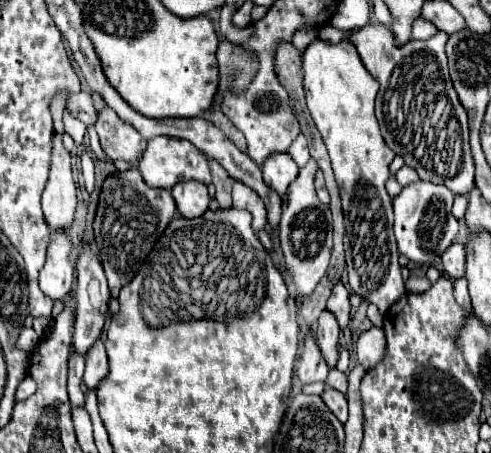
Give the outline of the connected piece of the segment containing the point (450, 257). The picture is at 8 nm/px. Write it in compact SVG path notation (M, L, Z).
M454 242L440 258L442 258L442 266L444 266L446 274L448 274L452 280L464 276L464 260L466 260L464 244Z

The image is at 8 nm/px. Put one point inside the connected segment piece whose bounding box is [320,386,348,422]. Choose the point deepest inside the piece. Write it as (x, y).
(335, 400)

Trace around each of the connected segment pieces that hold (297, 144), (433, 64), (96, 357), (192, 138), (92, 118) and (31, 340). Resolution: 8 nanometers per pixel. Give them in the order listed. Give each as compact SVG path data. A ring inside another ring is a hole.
M298 136L298 138L294 140L294 144L290 146L288 154L290 154L290 156L296 160L296 164L302 168L302 166L310 160L310 150L308 150L306 138L304 138L304 136Z
M368 24L358 32L352 32L350 40L356 44L366 70L380 82L376 118L380 122L380 130L386 144L418 172L420 180L442 182L452 190L452 194L468 194L474 186L474 158L468 140L466 110L462 108L448 74L448 58L444 52L448 36L444 32L438 32L430 40L412 40L398 46L390 28L382 24Z
M102 338L96 340L96 344L86 354L86 372L84 372L84 384L88 388L96 388L98 380L102 380L108 374L108 358L104 350Z
M162 118L162 134L166 134L166 136L176 136L176 138L180 136L180 138L192 142L192 144L194 144L198 150L202 150L206 156L218 160L218 162L228 170L228 174L230 174L232 178L238 178L238 180L246 182L248 186L252 186L252 188L262 196L262 200L264 200L264 204L266 204L268 224L272 226L272 232L278 234L278 226L280 226L280 204L282 204L280 194L274 192L270 186L264 184L260 166L256 166L252 158L248 158L246 154L242 154L212 122L206 122L204 118Z
M80 92L80 94L76 94L76 98L68 98L66 108L68 108L68 112L74 118L78 118L80 122L84 122L86 126L96 122L96 108L94 108L92 98L90 98L88 92Z
M22 328L22 330L20 330L20 336L18 336L16 346L20 346L22 350L32 350L32 348L36 346L36 342L38 342L36 332L34 332L34 330L26 330L26 328Z

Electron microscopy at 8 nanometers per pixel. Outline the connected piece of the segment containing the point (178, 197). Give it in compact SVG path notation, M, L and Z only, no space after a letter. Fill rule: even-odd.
M178 182L170 192L174 196L178 212L186 218L202 216L208 208L210 196L202 182Z

